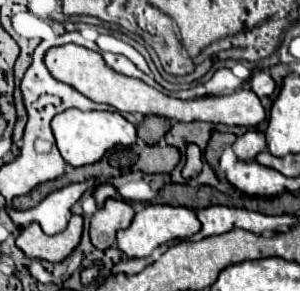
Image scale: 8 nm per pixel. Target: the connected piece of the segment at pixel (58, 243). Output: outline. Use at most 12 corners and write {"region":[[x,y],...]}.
{"region":[[83,219],[45,235],[37,223],[21,229],[17,247],[31,259],[59,263],[81,241]]}

